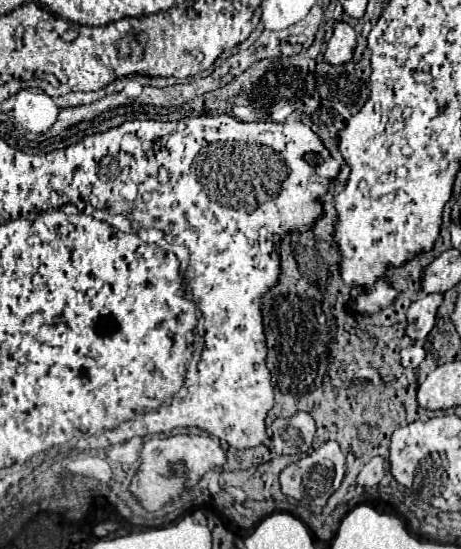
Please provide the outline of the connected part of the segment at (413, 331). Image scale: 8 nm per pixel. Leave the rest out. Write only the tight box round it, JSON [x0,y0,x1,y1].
[407,293,443,339]

